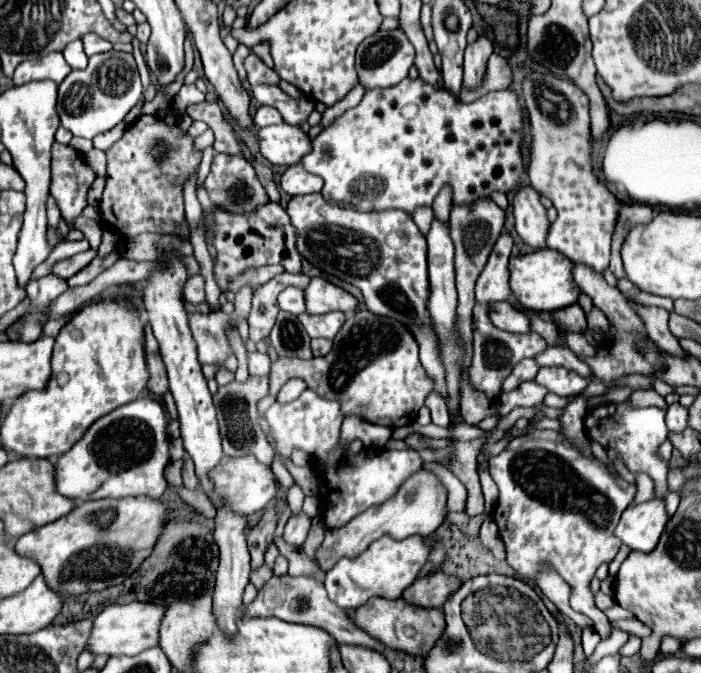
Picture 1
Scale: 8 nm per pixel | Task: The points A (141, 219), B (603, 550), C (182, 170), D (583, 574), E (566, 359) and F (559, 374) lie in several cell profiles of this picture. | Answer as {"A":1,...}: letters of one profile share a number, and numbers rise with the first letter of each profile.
{"A":1,"B":2,"C":1,"D":2,"E":3,"F":4}

